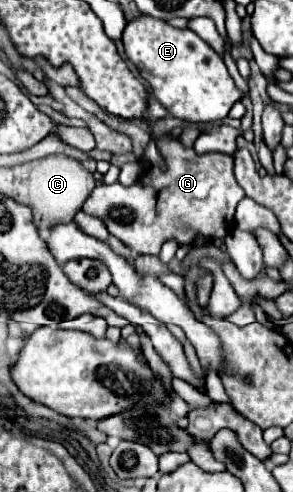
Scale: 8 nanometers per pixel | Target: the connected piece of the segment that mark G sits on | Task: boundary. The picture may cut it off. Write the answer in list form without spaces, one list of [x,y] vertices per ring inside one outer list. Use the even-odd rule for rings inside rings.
[[[169,132],[159,136],[155,142],[167,164],[165,170],[159,166],[149,166],[147,186],[143,182],[135,182],[133,186],[123,186],[119,182],[111,186],[95,186],[91,196],[85,200],[83,210],[103,218],[109,234],[117,236],[137,254],[159,254],[161,244],[167,240],[175,240],[179,246],[187,248],[195,244],[197,236],[203,236],[207,242],[217,238],[223,240],[233,230],[235,208],[245,196],[233,176],[233,156],[219,152],[197,154],[193,148],[185,148],[179,138],[173,138]],[[175,218],[189,220],[191,230],[177,230],[173,226]]]

